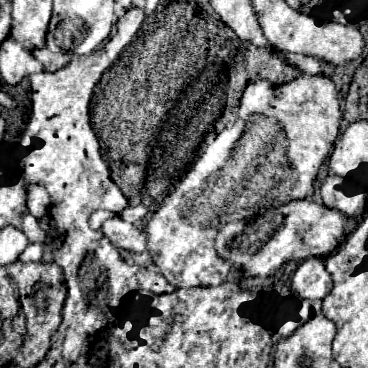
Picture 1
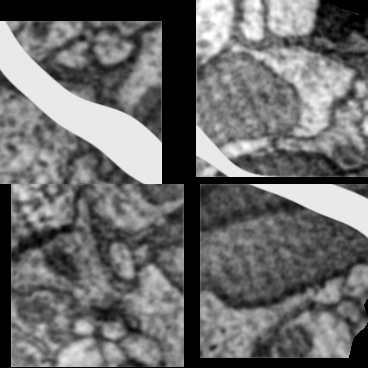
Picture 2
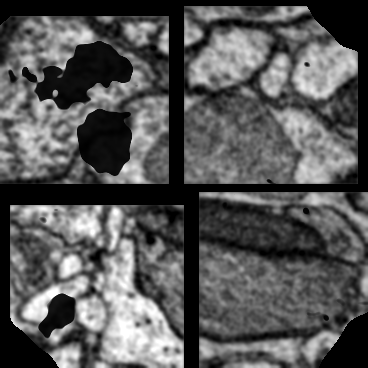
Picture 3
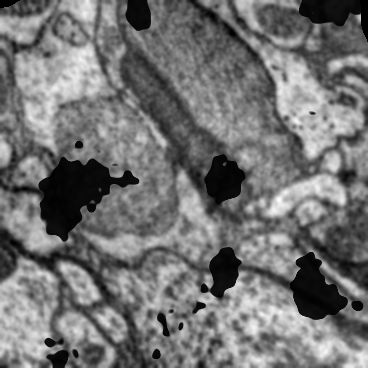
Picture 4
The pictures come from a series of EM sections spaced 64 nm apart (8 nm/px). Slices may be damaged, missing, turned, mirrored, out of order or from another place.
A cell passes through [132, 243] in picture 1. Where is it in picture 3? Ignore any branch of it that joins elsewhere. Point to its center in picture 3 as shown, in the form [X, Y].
[113, 223]

